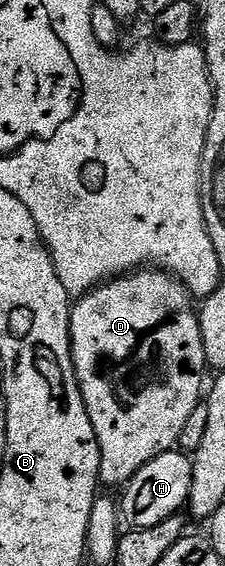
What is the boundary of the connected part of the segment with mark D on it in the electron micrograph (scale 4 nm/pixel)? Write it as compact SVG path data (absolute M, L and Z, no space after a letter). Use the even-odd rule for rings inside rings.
M135 269L130 273L124 273L110 281L100 283L98 287L80 294L74 300L71 308L71 360L75 366L75 376L79 382L91 424L97 433L99 477L106 486L107 483L111 487L117 486L116 488L120 485L126 485L143 468L144 462L150 459L152 455L157 455L164 449L174 448L179 442L179 435L182 433L186 421L189 420L190 414L201 404L201 396L205 391L203 371L206 372L208 366L205 347L201 345L199 317L193 303L191 307L190 294L192 295L192 292L188 290L183 280L176 277L172 272L162 269Z

